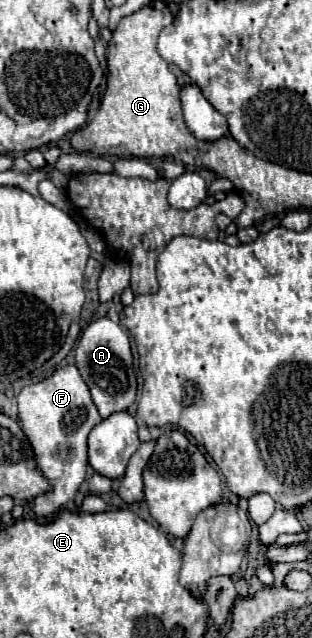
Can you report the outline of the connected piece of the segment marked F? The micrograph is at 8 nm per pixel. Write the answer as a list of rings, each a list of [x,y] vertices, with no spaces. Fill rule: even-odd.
[[[75,365],[59,367],[51,377],[27,385],[19,397],[19,419],[21,429],[25,431],[33,451],[35,461],[41,473],[51,481],[53,489],[45,495],[39,495],[33,501],[33,511],[37,517],[51,517],[63,509],[65,503],[75,499],[79,485],[85,479],[87,467],[87,435],[103,419],[93,405],[89,387],[79,375]]]

